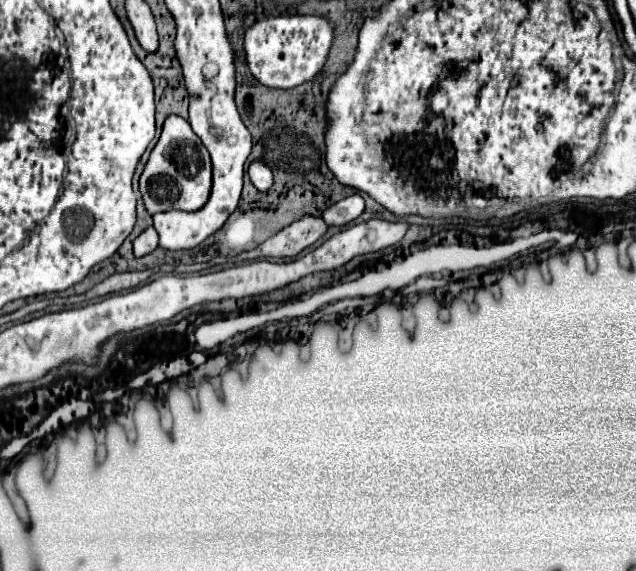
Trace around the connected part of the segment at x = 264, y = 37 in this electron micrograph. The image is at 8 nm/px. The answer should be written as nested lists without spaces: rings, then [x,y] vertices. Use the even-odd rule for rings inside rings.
[[[278,16],[246,30],[246,62],[254,78],[270,88],[294,88],[310,82],[328,60],[336,22],[326,16]]]

